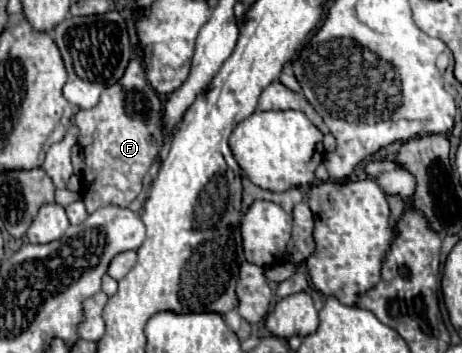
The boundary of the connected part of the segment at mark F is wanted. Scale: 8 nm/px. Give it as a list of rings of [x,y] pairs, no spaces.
[[[134,55],[124,77],[104,89],[96,107],[80,109],[74,115],[74,123],[78,127],[78,145],[86,161],[82,177],[82,201],[86,211],[94,213],[104,205],[128,207],[142,191],[142,177],[162,145],[162,103],[146,79],[142,55]]]

